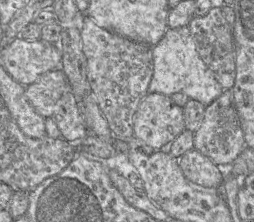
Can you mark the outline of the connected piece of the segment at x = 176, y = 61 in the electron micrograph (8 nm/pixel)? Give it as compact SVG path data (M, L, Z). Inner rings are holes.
M188 26L168 28L159 43L152 47L152 56L153 75L148 86L149 94L161 93L171 96L181 92L190 99L208 106L223 93L224 89L214 77L213 72L199 56Z

